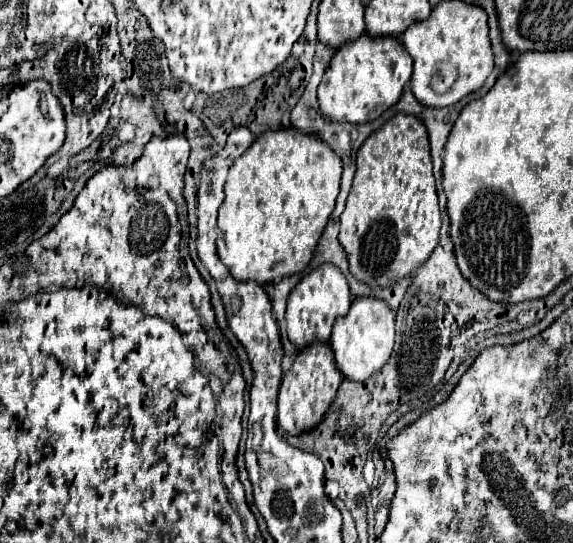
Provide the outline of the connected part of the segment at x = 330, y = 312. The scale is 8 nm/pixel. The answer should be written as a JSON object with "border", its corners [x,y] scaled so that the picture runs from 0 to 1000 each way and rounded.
{"border":[[[562,484],[545,503],[538,503],[506,540],[503,565],[499,565],[499,599],[503,599],[503,624],[517,639],[534,639],[548,628],[572,632],[579,613],[579,595],[586,584],[597,584],[611,569],[611,529],[604,510],[583,492],[579,484]]]}

